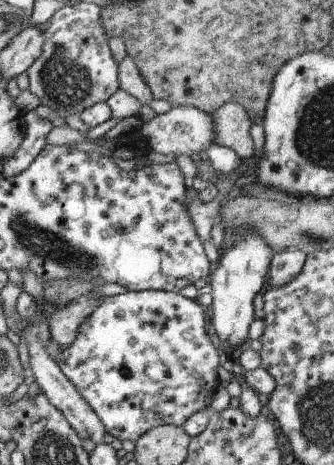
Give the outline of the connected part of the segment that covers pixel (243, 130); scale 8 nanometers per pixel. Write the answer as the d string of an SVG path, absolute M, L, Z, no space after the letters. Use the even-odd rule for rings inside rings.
M227 102L212 110L211 122L211 132L215 134L213 143L233 150L240 160L254 154L249 135L252 124L237 102Z

